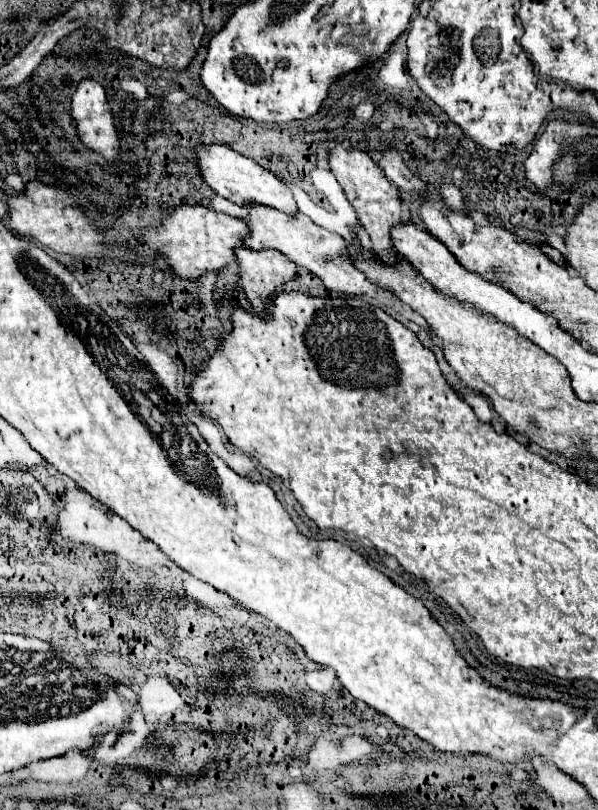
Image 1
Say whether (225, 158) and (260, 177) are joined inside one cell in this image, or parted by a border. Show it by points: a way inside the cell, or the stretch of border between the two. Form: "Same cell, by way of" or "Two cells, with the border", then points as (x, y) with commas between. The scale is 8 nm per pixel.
Same cell, by way of (241, 178)

